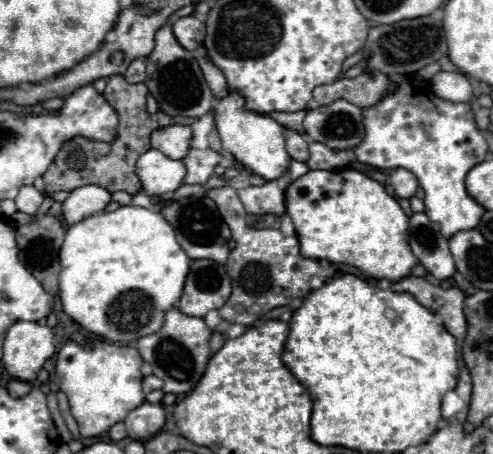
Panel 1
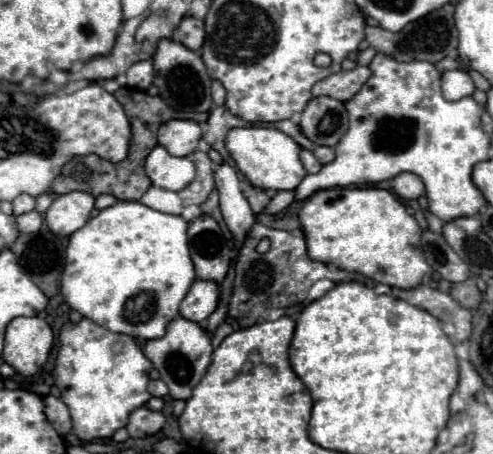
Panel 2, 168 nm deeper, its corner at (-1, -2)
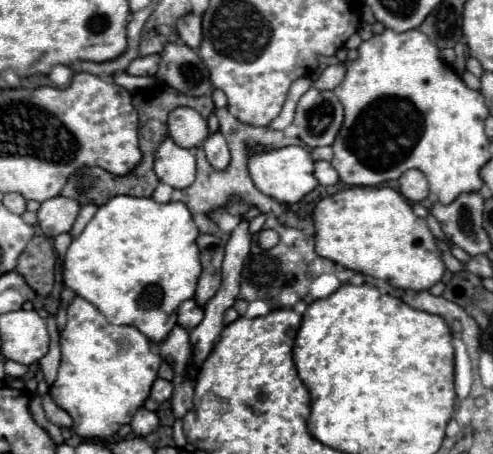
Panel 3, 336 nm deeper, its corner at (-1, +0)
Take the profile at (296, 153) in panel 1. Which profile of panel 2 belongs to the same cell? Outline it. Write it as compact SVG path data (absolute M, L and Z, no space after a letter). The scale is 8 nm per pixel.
M306 148L300 150L300 160L302 160L302 164L304 164L308 174L314 174L314 172L318 172L322 168L322 164L316 160L316 156L310 150L306 150Z

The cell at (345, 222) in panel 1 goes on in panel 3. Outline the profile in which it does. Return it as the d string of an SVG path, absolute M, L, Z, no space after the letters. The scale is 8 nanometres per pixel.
M346 188L334 196L320 200L314 208L314 226L316 226L316 252L322 258L328 258L344 268L350 268L360 274L368 274L380 280L390 282L394 288L402 290L430 290L438 284L446 272L442 262L442 252L436 244L434 234L430 232L424 218L418 218L412 212L410 202L394 188Z

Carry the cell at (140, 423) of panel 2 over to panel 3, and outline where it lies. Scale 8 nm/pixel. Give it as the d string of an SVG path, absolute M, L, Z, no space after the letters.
M140 408L134 414L130 426L132 426L132 430L134 430L136 436L146 436L146 434L150 434L150 432L154 432L158 428L158 414L150 412L146 408Z

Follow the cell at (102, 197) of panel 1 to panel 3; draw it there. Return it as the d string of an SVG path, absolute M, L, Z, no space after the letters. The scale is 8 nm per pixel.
M54 196L46 202L40 204L38 214L38 224L44 236L58 236L62 232L68 232L78 216L80 204L76 200L64 198L64 196Z

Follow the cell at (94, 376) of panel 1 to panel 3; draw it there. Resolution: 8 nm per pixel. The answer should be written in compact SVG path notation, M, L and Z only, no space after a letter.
M76 296L68 304L68 322L60 334L62 362L58 368L58 378L50 386L52 400L72 416L72 430L82 438L108 438L120 430L120 426L128 424L132 414L144 404L150 396L150 388L158 376L158 368L162 364L160 354L156 354L150 346L150 340L140 334L132 326L114 326L110 324L98 308L94 308L88 300Z

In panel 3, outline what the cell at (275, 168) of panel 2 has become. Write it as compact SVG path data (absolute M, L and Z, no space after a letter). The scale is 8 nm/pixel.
M286 146L286 148L274 150L274 152L264 152L264 148L256 148L256 152L250 154L248 170L250 170L250 176L256 184L256 188L262 194L266 194L286 206L300 202L308 192L312 192L318 186L318 180L314 176L314 160L312 160L310 152L304 150L302 146Z

